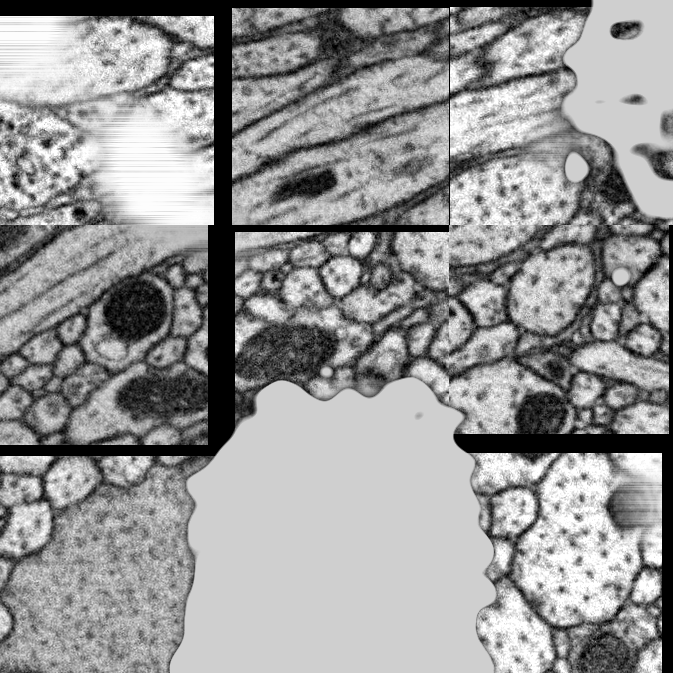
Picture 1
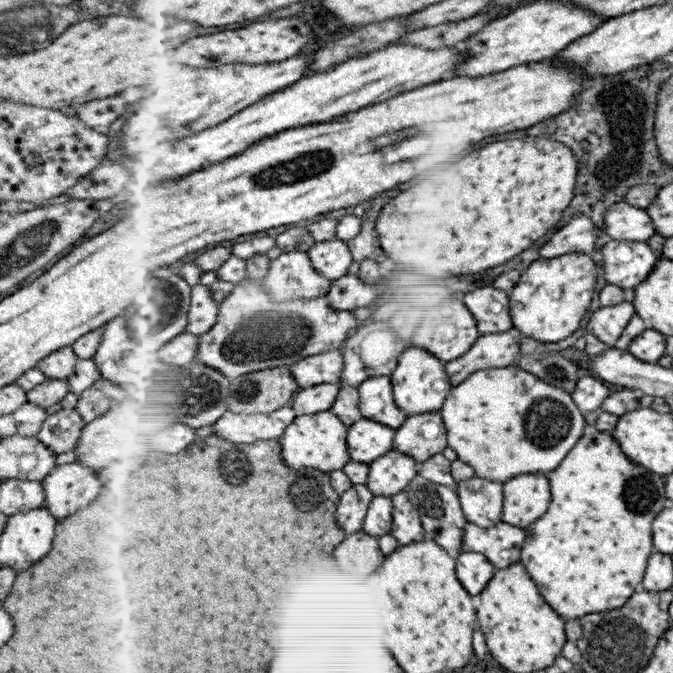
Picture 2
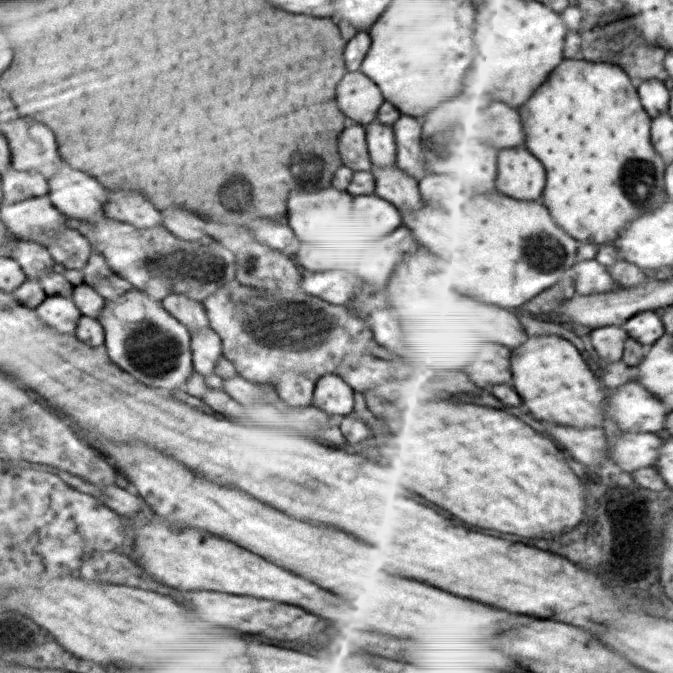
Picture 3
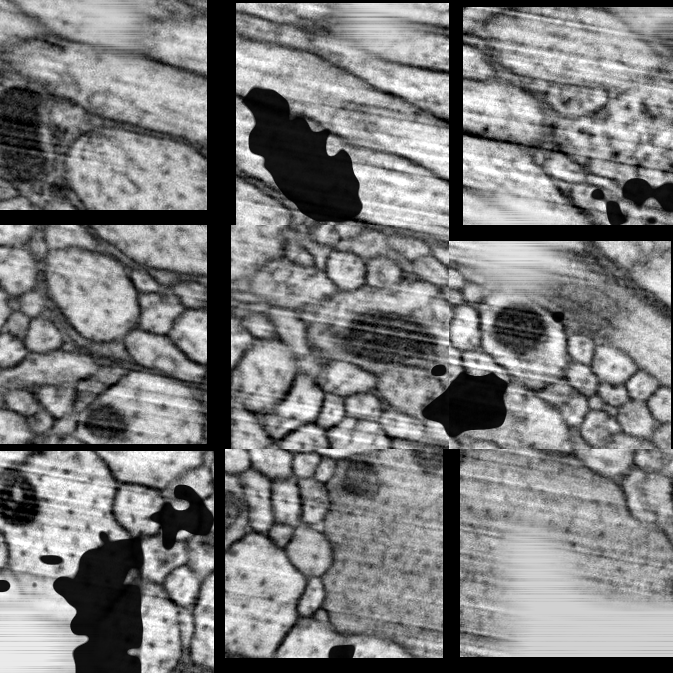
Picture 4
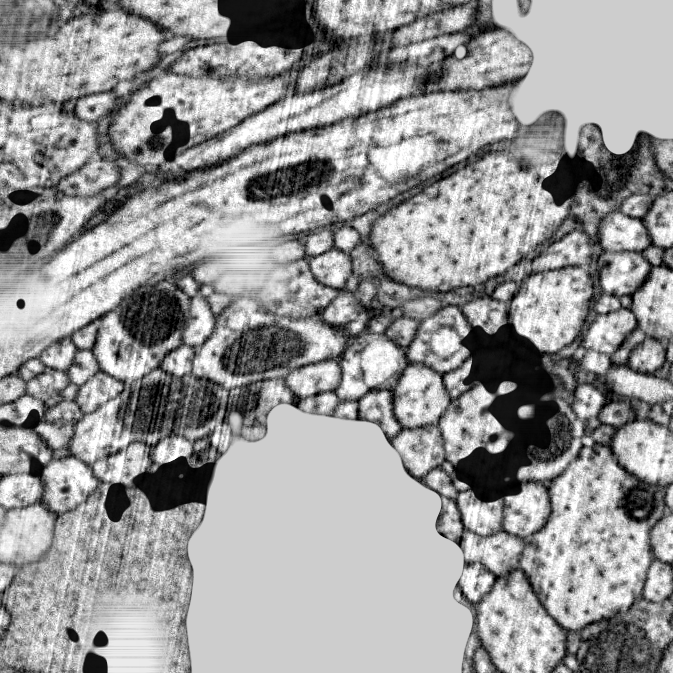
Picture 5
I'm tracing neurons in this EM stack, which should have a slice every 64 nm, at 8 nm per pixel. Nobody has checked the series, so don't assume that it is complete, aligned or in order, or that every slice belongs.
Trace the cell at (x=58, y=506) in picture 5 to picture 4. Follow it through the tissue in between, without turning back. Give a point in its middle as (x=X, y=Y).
(x=602, y=451)

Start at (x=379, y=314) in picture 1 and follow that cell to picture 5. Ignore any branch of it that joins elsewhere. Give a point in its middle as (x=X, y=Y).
(x=346, y=308)

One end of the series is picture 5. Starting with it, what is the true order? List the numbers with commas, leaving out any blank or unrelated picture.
5, 2, 1, 3, 4

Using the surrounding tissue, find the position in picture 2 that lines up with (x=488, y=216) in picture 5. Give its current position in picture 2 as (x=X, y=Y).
(x=488, y=206)

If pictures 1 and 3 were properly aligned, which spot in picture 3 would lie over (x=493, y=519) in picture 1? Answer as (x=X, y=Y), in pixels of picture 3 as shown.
(x=500, y=166)

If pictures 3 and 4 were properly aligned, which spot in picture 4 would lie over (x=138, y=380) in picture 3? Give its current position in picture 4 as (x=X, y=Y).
(x=533, y=300)

